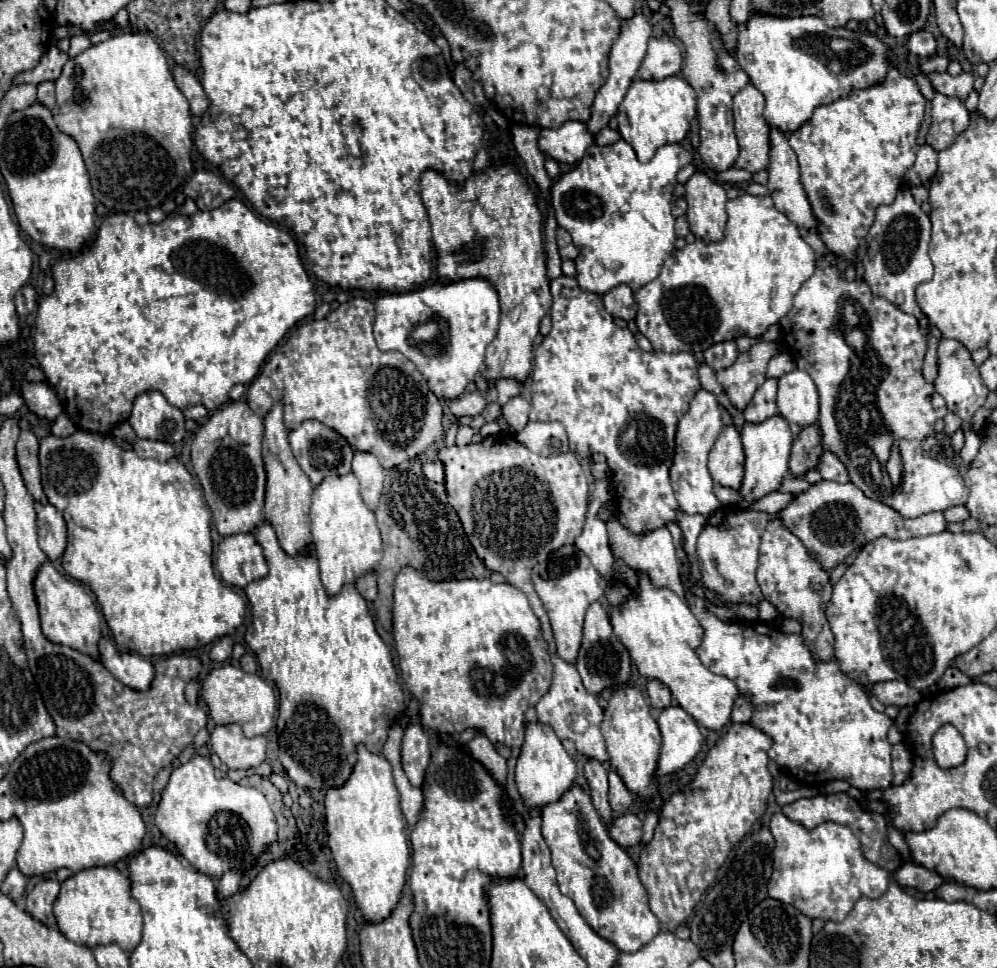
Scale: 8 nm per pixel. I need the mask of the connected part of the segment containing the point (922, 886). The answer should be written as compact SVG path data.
M905 862L895 874L895 880L901 884L901 886L911 886L911 888L917 888L919 892L931 892L931 890L937 890L941 884L945 884L947 880L943 876L939 876L937 872L933 870L927 870L919 864L913 864L913 862Z

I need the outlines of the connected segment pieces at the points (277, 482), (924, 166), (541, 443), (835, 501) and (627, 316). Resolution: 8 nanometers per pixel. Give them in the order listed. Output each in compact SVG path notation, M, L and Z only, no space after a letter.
M277 402L263 416L263 462L267 472L267 492L265 492L265 518L273 524L281 548L287 554L297 554L301 548L313 548L313 538L309 530L309 504L313 494L313 484L307 474L299 468L287 438L287 428L283 424L283 404Z
M921 146L917 152L917 160L913 168L907 172L907 180L911 184L925 184L937 172L937 152L931 146Z
M527 422L527 426L517 432L515 438L539 456L567 452L567 434L559 422Z
M821 480L819 484L813 484L807 492L797 494L797 498L775 516L781 516L785 520L785 526L807 546L807 550L823 564L825 570L831 570L839 562L843 562L857 548L857 544L865 546L879 536L907 540L913 536L943 532L947 526L941 512L929 512L919 518L905 518L899 516L899 512L895 512L891 506L867 498L853 482L839 484L827 480Z
M625 284L615 286L613 290L609 290L603 296L603 304L605 304L607 312L611 312L617 318L623 318L623 320L633 320L635 318L635 312L633 312L633 306L635 306L633 292Z

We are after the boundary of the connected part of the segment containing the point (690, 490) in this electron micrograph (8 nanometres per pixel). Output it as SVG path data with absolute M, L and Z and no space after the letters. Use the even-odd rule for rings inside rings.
M699 390L689 406L689 412L679 422L677 440L675 440L677 442L675 460L671 466L671 480L675 484L677 502L685 514L701 514L707 518L711 516L711 512L717 512L721 508L721 502L713 492L713 480L707 470L707 454L715 444L721 428L723 422L721 422L721 406L717 396L707 390Z

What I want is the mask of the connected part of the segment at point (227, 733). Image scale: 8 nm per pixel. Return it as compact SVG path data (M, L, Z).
M239 724L215 726L211 732L211 750L221 758L229 770L247 770L265 762L267 738L255 736L247 738Z

